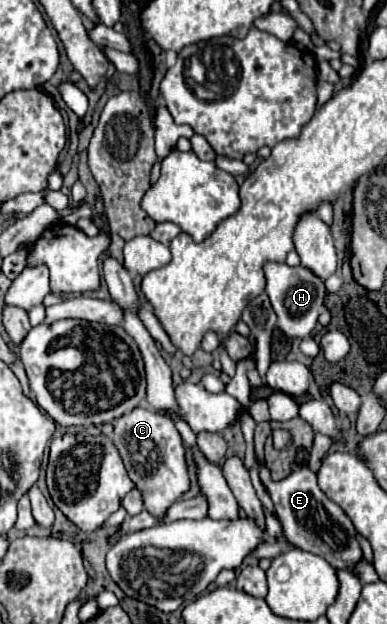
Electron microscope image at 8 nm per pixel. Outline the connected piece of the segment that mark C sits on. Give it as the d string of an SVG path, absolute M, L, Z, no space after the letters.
M136 406L122 418L114 420L112 440L124 460L130 480L144 496L144 508L156 516L162 516L166 508L172 506L174 500L190 486L184 464L186 448L180 440L174 422L148 406Z

